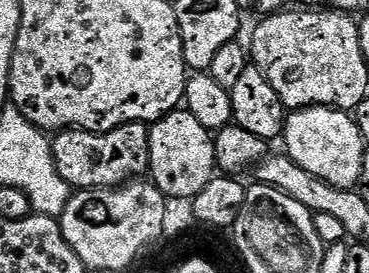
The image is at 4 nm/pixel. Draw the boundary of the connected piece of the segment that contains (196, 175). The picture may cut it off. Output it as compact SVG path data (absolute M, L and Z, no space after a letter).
M176 108L150 127L150 181L168 199L193 200L216 177L215 144L212 131L201 128L185 108Z

